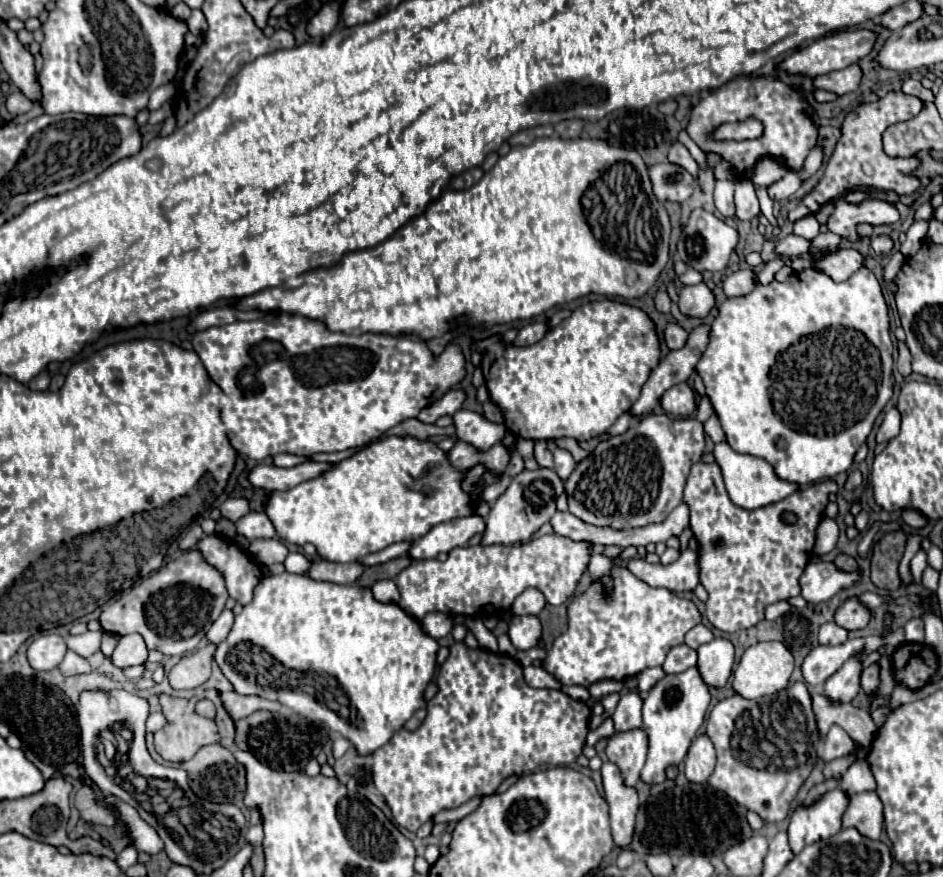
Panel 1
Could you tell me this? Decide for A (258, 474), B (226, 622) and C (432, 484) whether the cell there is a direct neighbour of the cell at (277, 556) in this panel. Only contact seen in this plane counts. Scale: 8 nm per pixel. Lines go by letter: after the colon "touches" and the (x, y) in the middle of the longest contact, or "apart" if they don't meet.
A: apart
B: apart
C: touches (281, 540)

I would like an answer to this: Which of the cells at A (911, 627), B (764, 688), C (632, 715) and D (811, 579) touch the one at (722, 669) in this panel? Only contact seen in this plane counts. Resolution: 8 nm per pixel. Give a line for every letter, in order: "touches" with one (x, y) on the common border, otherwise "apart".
A: apart
B: touches (732, 671)
C: apart
D: apart

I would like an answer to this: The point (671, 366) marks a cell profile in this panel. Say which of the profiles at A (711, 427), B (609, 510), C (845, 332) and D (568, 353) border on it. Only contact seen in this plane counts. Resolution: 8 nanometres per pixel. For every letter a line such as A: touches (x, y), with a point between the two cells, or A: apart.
A: apart
B: touches (642, 417)
C: touches (704, 349)
D: touches (643, 384)

